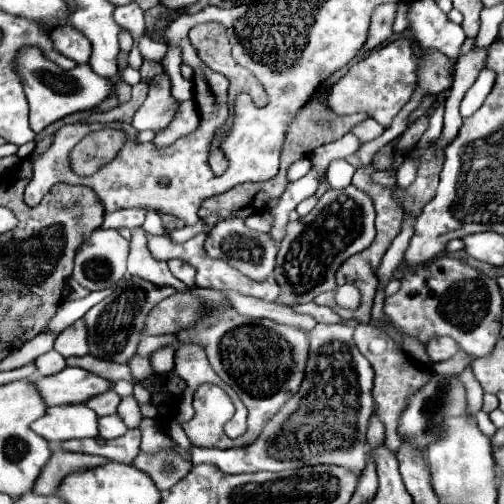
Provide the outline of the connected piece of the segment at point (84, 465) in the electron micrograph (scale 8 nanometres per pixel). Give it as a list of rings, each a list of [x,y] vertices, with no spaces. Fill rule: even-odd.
[[[55,448],[51,460],[43,468],[41,476],[37,478],[33,492],[35,494],[55,494],[65,476],[79,472],[79,470],[89,470],[89,468],[95,468],[95,466],[101,466],[107,462],[109,460],[101,458],[101,456],[73,454],[73,452],[65,452],[61,448]]]

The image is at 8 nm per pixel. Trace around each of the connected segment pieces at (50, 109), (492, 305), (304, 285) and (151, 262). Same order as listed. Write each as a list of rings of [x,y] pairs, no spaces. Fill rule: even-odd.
[[[39,48],[21,50],[17,58],[17,72],[23,80],[25,94],[29,100],[29,122],[33,132],[41,132],[49,124],[83,110],[97,108],[105,98],[113,94],[113,82],[97,76],[87,64],[75,66],[73,70],[63,70],[57,64],[41,56]]]
[[[451,256],[435,258],[431,266],[401,270],[401,290],[385,300],[391,322],[423,344],[433,336],[453,338],[471,358],[489,356],[499,340],[503,296],[493,278]]]
[[[349,184],[343,190],[327,190],[305,218],[287,222],[285,236],[279,244],[277,266],[273,272],[273,278],[281,288],[281,294],[275,302],[285,306],[305,304],[315,300],[319,294],[333,290],[337,268],[349,256],[371,246],[375,238],[373,220],[373,200]]]
[[[141,226],[133,230],[129,242],[131,242],[131,252],[129,252],[129,260],[127,260],[127,272],[131,276],[147,278],[149,282],[155,282],[159,286],[161,284],[163,286],[175,286],[177,292],[191,290],[191,288],[185,288],[183,282],[175,280],[175,276],[169,272],[169,266],[165,260],[153,258],[153,254],[147,248],[147,234]]]

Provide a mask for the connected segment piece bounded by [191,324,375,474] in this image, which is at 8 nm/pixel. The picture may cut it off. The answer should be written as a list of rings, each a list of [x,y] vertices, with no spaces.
[[[317,324],[309,334],[309,358],[307,358],[307,370],[305,378],[299,386],[299,390],[285,402],[285,406],[263,426],[261,434],[255,438],[253,444],[243,448],[229,448],[229,450],[217,450],[217,448],[199,448],[193,446],[193,464],[199,462],[211,462],[219,466],[225,474],[243,474],[243,472],[279,472],[299,466],[313,466],[313,464],[337,464],[347,466],[349,470],[355,470],[359,474],[367,464],[367,422],[369,416],[375,410],[375,402],[371,396],[373,390],[373,368],[369,360],[357,350],[353,342],[353,326],[349,324]]]

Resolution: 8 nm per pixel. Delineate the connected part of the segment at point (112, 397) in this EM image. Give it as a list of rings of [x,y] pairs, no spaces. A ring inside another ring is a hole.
[[[109,390],[107,394],[99,394],[99,398],[91,398],[91,402],[87,402],[87,406],[91,410],[95,410],[99,416],[111,416],[117,412],[121,398],[115,390]]]

